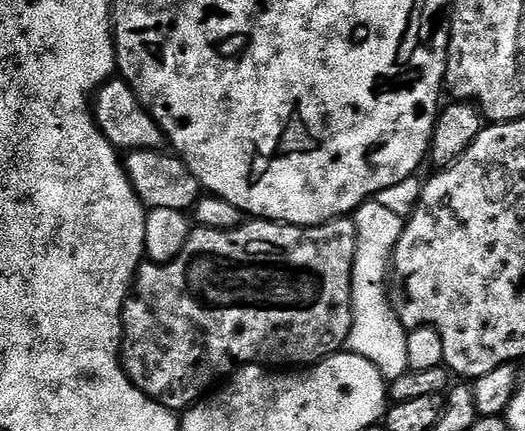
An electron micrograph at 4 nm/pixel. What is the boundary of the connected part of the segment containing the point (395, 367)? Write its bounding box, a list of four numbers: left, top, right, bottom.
[346,199,409,383]

